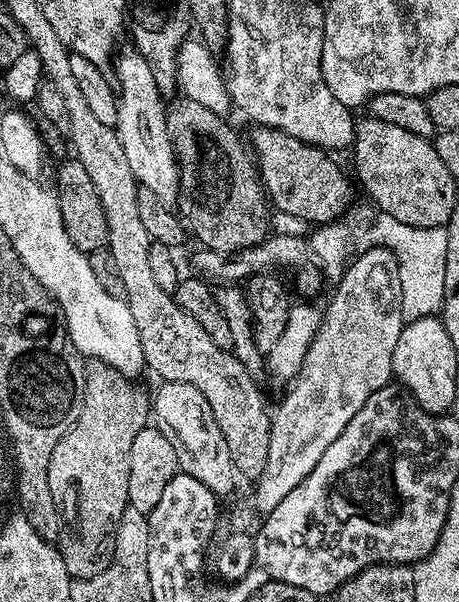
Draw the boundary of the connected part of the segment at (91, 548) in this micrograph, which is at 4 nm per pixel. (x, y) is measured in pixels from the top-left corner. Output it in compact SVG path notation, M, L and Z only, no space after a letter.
M92 359L83 368L85 373L85 389L83 404L77 421L57 441L57 449L49 457L49 481L53 485L59 483L75 483L75 539L72 547L62 548L65 569L72 579L88 579L97 577L97 573L111 564L115 548L117 525L121 521L121 513L129 505L129 453L133 453L133 437L149 423L149 395L139 387L134 387L132 376L122 375L113 365L105 365L100 359Z

